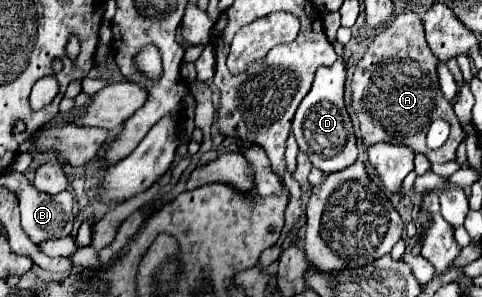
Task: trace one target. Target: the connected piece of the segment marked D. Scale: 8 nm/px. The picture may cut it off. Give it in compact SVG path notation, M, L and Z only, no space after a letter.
M334 45L336 49L336 61L326 67L318 67L316 79L312 83L310 93L302 99L294 121L292 121L292 131L298 141L300 151L304 151L312 165L318 167L324 173L334 173L342 171L348 165L352 165L358 157L358 147L356 147L356 135L352 129L350 115L346 111L344 103L344 83L346 83L346 63L344 63L344 45Z

